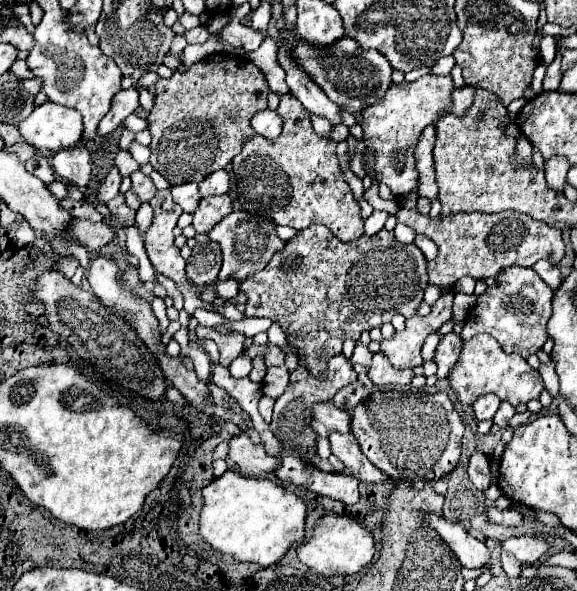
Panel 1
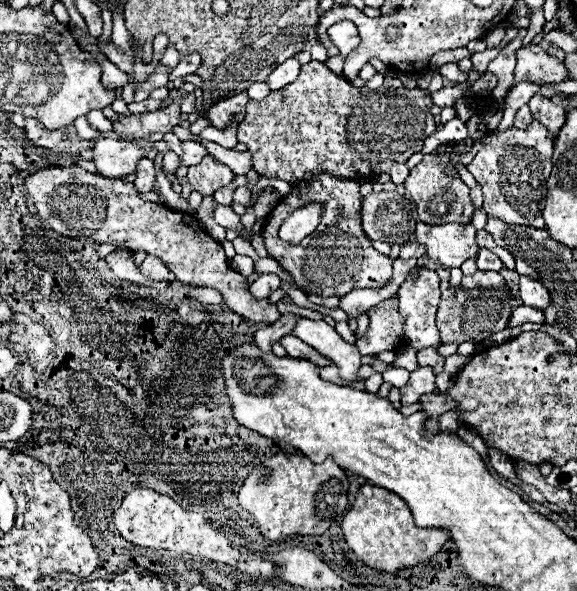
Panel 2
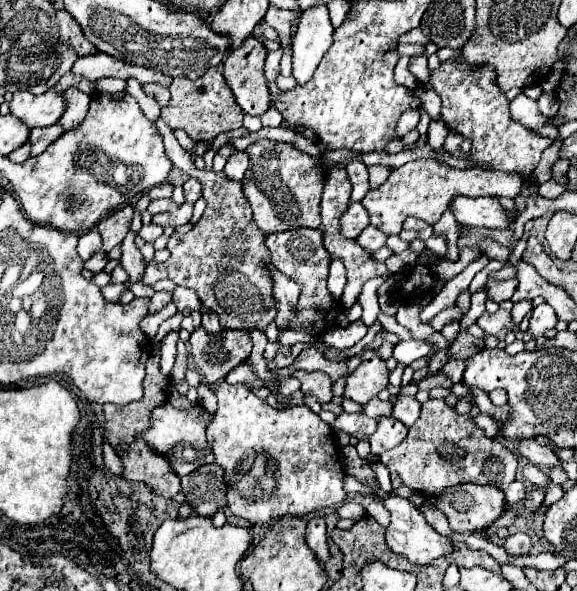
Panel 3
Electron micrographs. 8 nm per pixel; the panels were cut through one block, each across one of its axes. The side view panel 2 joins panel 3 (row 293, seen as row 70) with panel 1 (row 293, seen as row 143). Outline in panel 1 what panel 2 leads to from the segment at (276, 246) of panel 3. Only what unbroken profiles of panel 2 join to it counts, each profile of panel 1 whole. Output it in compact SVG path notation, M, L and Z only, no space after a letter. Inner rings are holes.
M312 224L312 226L304 228L302 232L298 232L292 240L288 240L286 246L284 246L282 250L278 250L278 252L272 256L272 262L268 262L268 266L266 266L264 270L260 270L256 276L246 278L246 280L240 284L240 292L248 298L248 300L246 300L246 312L244 312L244 314L246 314L246 316L266 316L266 318L274 320L276 324L280 324L282 330L288 330L290 334L294 334L294 338L290 340L290 344L302 350L302 354L304 354L304 358L306 358L306 362L308 362L308 366L310 366L310 374L316 374L316 376L320 378L320 376L324 376L326 370L328 370L328 360L330 360L332 356L336 356L336 354L342 352L344 340L348 340L348 338L350 338L350 340L358 340L364 330L372 330L372 328L376 328L376 326L382 326L382 324L390 322L394 314L402 314L404 318L414 316L414 314L418 312L420 304L422 304L422 296L424 296L426 286L428 286L428 272L426 272L426 258L424 258L424 254L422 254L414 244L408 244L408 246L406 246L406 244L400 244L400 242L394 238L394 232L380 230L380 232L374 234L374 236L362 236L362 238L358 238L358 240L354 240L354 242L340 242L326 226Z

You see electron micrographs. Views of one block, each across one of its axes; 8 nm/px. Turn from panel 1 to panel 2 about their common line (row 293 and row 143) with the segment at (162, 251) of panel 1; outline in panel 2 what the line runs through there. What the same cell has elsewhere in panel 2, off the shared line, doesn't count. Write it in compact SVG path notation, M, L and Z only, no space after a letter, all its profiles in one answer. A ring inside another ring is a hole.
M184 140L182 144L182 156L180 156L180 166L194 166L196 162L200 162L200 158L204 158L204 154L208 154L208 150L192 140Z

